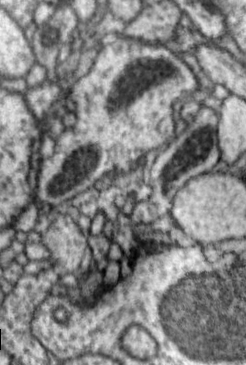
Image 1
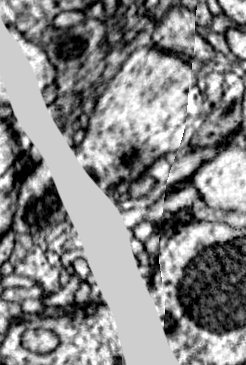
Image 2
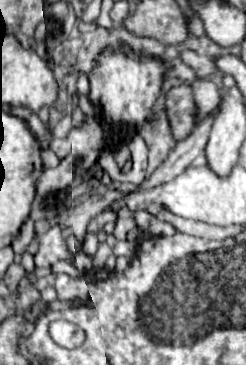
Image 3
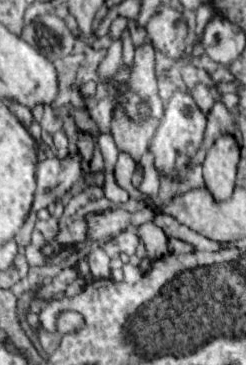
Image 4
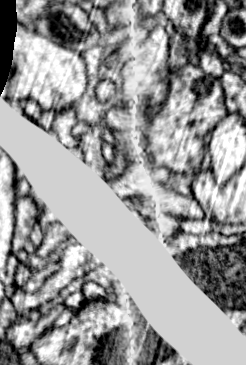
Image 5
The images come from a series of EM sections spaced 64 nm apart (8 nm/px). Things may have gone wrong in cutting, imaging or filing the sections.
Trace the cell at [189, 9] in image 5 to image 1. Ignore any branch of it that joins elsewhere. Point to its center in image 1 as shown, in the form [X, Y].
[157, 26]

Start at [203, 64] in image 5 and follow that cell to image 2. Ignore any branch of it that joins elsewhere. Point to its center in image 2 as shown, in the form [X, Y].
[226, 121]

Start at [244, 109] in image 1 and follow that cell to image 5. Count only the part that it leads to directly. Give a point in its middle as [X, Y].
[230, 145]

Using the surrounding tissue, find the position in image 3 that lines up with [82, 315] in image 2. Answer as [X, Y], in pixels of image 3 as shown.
[96, 285]

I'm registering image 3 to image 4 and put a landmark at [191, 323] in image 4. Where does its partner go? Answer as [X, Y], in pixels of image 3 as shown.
[190, 310]

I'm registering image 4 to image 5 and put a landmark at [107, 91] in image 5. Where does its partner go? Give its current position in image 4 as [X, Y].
[86, 98]

